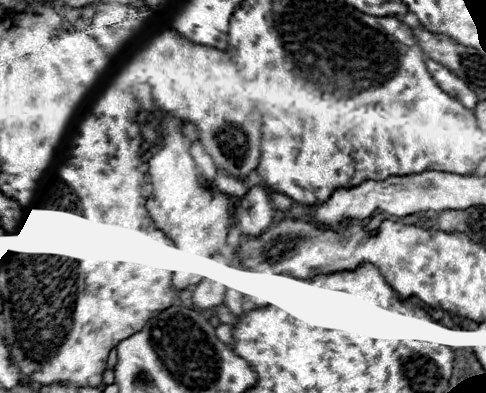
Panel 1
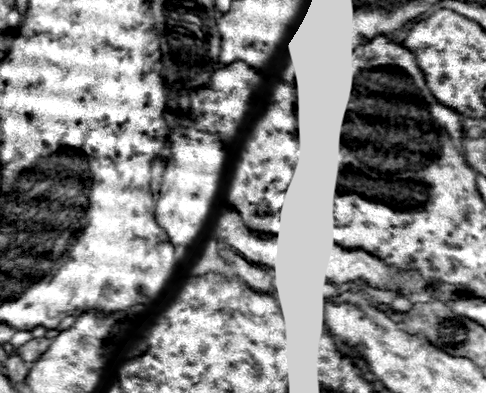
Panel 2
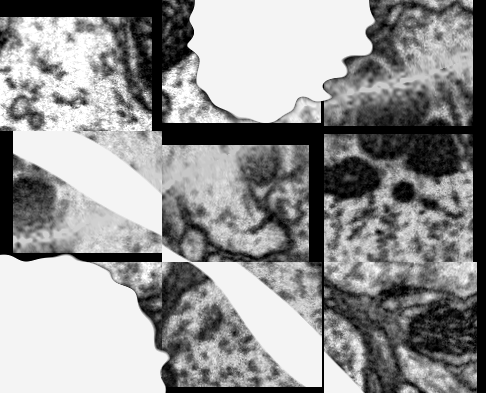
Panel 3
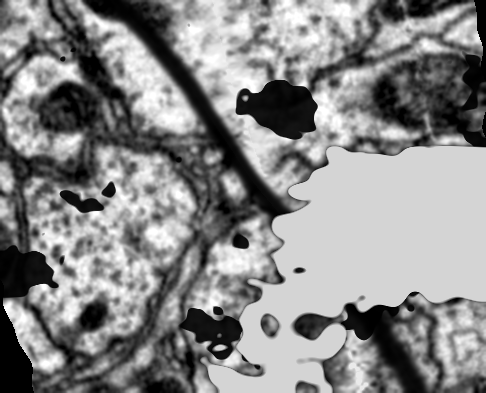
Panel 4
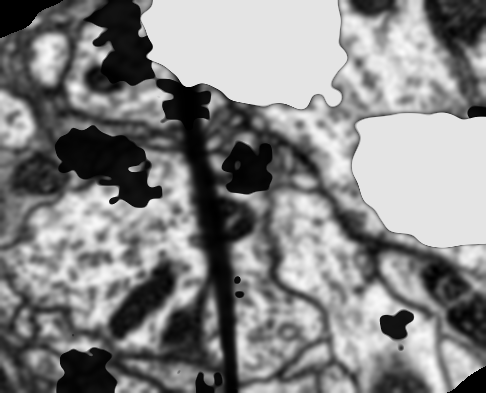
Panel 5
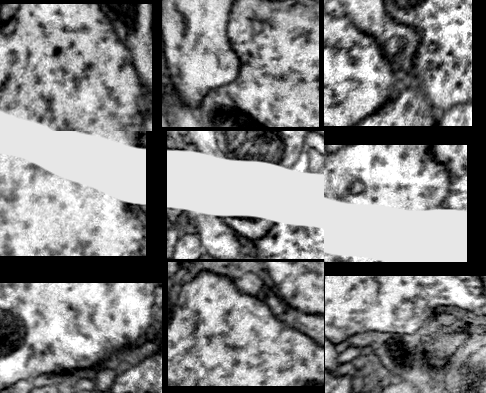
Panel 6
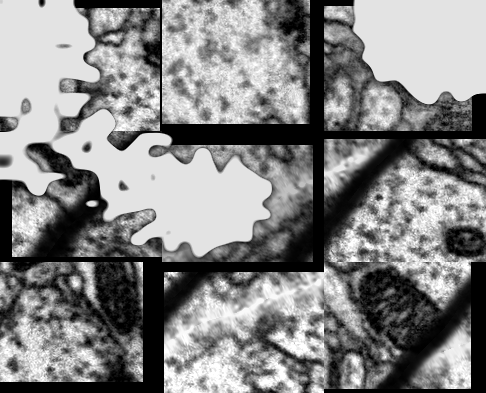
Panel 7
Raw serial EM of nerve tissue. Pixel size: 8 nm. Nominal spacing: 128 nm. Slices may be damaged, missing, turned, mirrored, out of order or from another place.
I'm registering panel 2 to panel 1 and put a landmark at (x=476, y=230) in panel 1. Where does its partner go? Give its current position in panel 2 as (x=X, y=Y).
(x=439, y=336)

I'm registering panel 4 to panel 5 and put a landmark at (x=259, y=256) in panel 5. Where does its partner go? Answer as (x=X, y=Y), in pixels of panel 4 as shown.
(x=289, y=176)

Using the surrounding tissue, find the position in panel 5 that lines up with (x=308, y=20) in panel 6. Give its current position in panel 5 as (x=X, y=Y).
(x=255, y=358)

